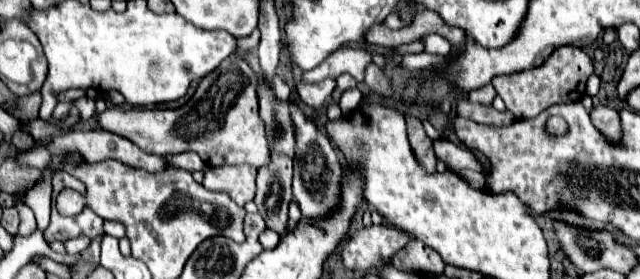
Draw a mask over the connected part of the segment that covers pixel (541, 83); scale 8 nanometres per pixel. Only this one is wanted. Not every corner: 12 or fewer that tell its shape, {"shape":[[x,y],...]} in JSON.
{"shape":[[558,47],[544,65],[496,75],[516,119],[578,101],[594,63]]}

